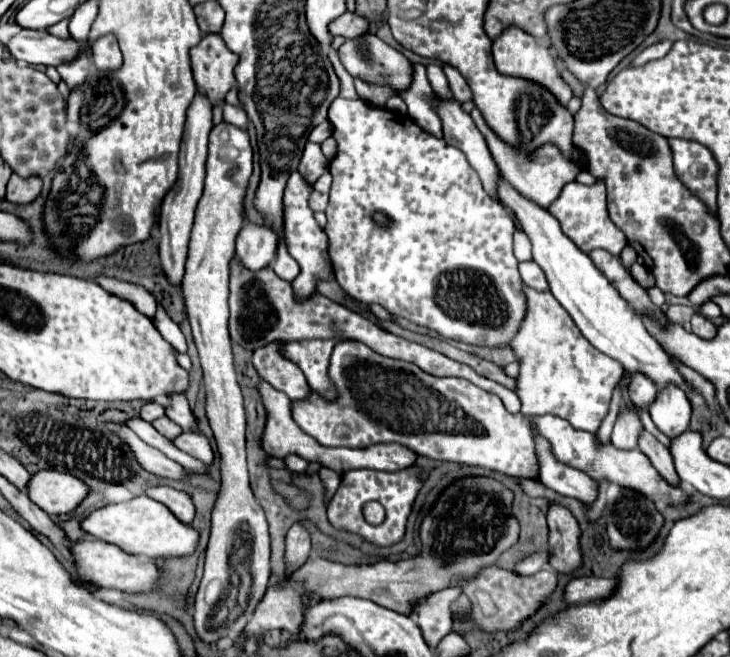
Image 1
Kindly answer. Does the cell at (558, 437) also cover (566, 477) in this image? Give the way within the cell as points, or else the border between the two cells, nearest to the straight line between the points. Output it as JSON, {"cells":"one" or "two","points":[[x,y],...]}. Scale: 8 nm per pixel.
{"cells":"two","points":[[531,423],[536,424],[536,430],[551,443],[555,457],[562,464],[580,469],[596,480]]}

